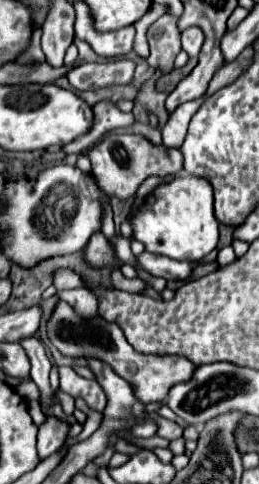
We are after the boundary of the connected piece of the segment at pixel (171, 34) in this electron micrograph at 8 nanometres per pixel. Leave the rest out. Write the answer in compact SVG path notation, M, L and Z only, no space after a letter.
M161 16L149 26L147 38L151 46L151 56L147 58L149 66L159 70L161 74L171 72L175 56L181 50L181 32L177 30L177 18Z

